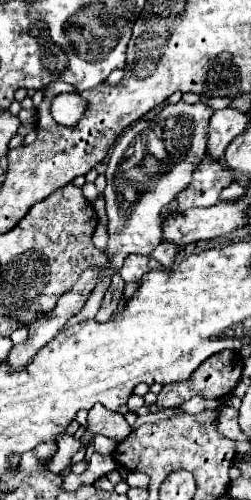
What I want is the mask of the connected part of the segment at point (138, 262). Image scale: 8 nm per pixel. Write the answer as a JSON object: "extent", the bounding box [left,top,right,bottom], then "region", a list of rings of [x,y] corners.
{"extent":[120,255,162,283],"region":[[[130,255],[126,257],[122,269],[120,269],[120,275],[124,281],[134,281],[134,283],[140,283],[140,279],[152,271],[152,269],[158,269],[162,265],[158,265],[158,261],[154,261],[152,257],[144,257],[144,255]]]}

